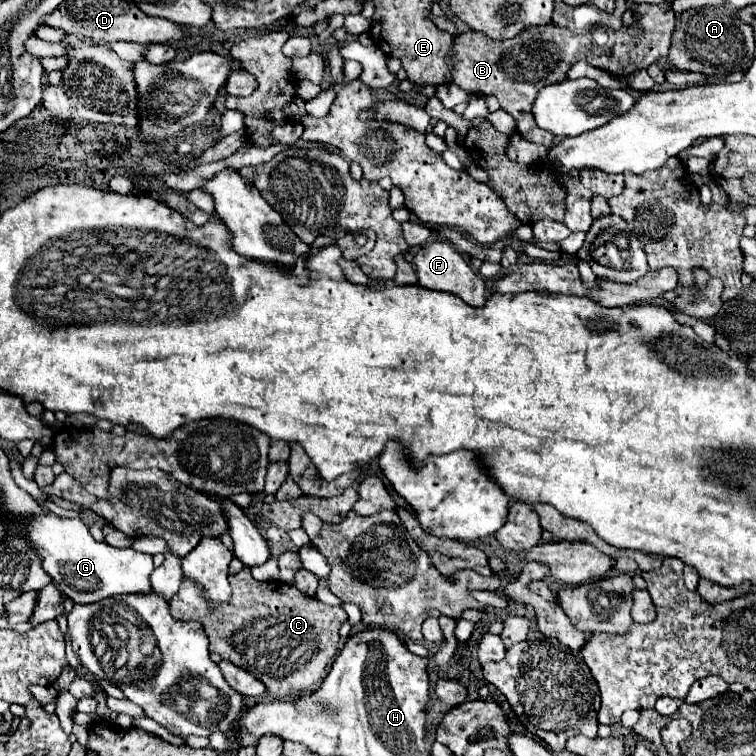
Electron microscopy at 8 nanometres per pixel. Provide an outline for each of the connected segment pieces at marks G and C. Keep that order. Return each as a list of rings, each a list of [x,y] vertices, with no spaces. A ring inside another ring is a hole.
[[[48,512],[28,518],[24,534],[34,542],[42,556],[42,566],[52,576],[54,584],[76,604],[92,604],[118,594],[152,592],[152,556],[136,552],[134,548],[116,548],[106,542],[96,542],[86,524],[78,518],[60,518]]]
[[[248,566],[236,576],[230,576],[230,586],[234,592],[232,602],[228,602],[228,606],[220,606],[220,610],[208,610],[208,606],[204,606],[204,600],[200,598],[200,590],[196,590],[192,582],[182,582],[178,594],[170,602],[172,618],[180,622],[198,620],[204,626],[204,632],[210,640],[210,652],[218,652],[224,660],[254,674],[266,686],[268,698],[292,700],[300,694],[316,692],[316,686],[322,686],[324,678],[328,676],[328,668],[338,652],[338,630],[348,620],[346,612],[340,606],[326,606],[316,598],[304,596],[286,582],[258,582],[252,578]]]

